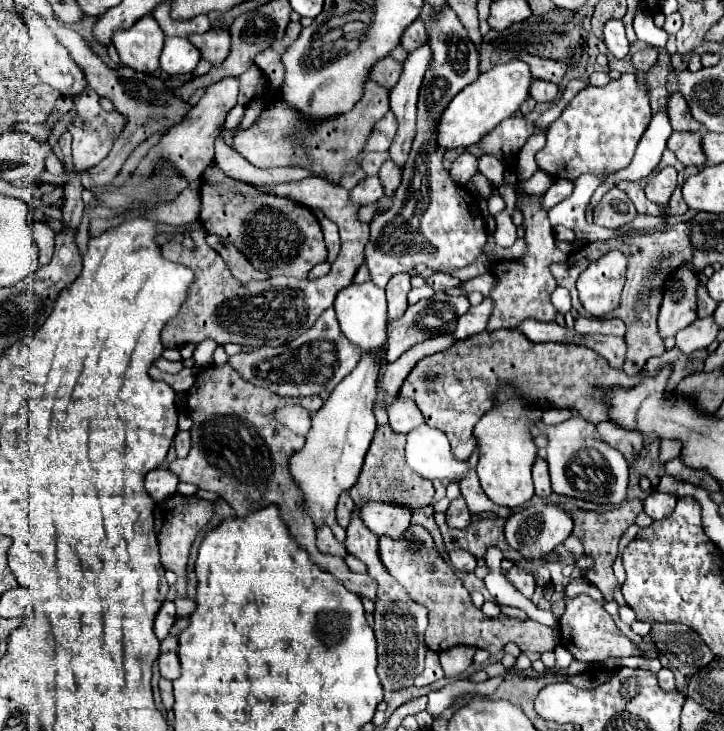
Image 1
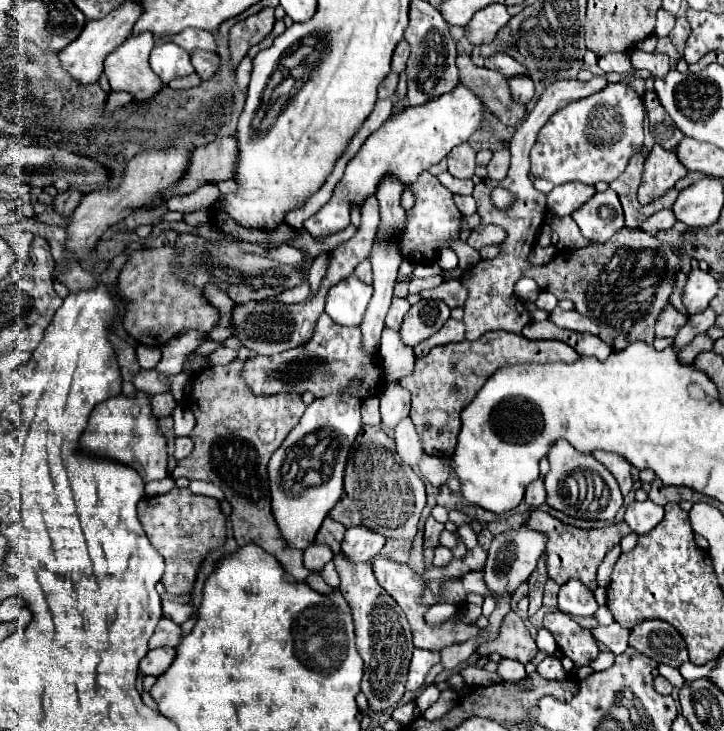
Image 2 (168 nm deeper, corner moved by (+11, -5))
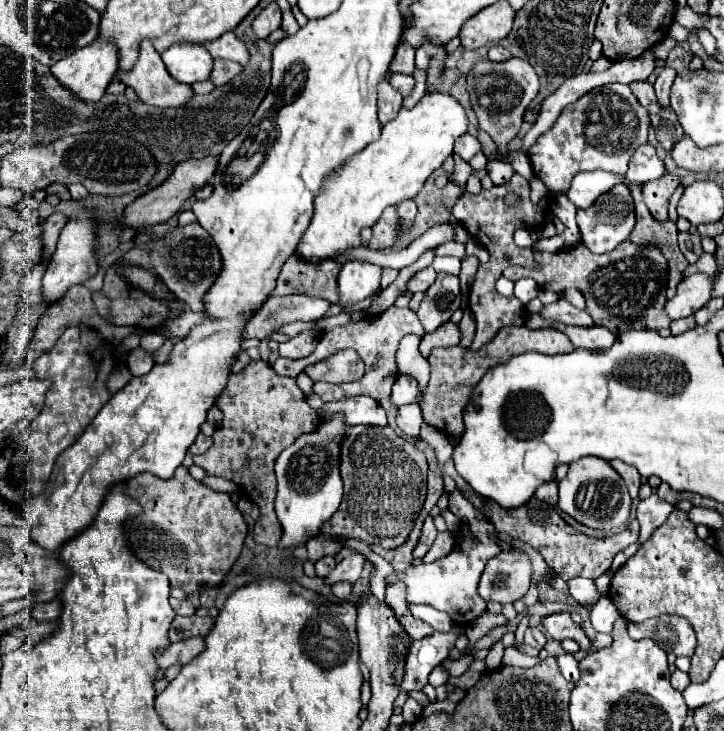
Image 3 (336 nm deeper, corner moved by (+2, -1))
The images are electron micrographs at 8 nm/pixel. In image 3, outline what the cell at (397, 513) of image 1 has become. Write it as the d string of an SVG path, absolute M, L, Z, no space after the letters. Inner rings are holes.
M352 551L348 557L344 557L336 567L334 571L326 577L326 583L332 585L336 581L350 581L354 583L360 573L362 573L362 567L366 563L366 555L362 551Z

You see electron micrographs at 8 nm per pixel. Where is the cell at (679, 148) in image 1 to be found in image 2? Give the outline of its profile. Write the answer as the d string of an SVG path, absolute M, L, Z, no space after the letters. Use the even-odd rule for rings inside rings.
M655 145L649 157L645 159L643 179L637 191L637 199L641 199L641 203L651 203L655 199L661 199L685 175L687 169L681 167L675 151L665 151L659 145Z

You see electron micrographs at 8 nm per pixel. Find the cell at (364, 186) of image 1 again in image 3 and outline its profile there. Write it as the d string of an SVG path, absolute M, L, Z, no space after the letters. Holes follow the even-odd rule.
M432 91L426 93L412 109L400 109L398 117L382 127L382 137L374 143L370 143L364 151L354 155L338 173L334 173L324 191L318 195L314 201L314 217L298 245L298 253L306 257L308 261L318 261L318 259L330 259L338 251L346 251L350 247L358 247L362 243L360 239L360 229L362 227L372 227L382 215L382 211L388 205L396 205L404 199L416 197L416 193L422 189L426 179L442 167L442 163L452 155L454 141L462 137L468 131L468 117L466 109L448 93Z

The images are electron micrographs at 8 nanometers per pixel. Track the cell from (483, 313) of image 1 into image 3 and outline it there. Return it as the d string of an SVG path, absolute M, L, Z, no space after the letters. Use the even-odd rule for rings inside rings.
M448 321L442 327L438 327L436 331L426 333L422 337L420 353L422 353L422 357L428 357L434 347L452 347L452 345L458 345L460 339L462 339L460 327L456 323L452 323L452 321Z

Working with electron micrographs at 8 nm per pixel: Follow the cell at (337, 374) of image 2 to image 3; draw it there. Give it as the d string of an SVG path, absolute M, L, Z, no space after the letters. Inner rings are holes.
M388 307L384 313L376 315L376 317L366 317L358 323L348 323L348 325L342 325L342 327L334 327L330 331L324 331L324 335L320 337L316 349L312 351L312 355L308 357L302 357L302 359L284 359L284 357L278 357L274 363L272 363L272 369L278 373L278 375L286 375L286 377L296 377L302 369L306 369L308 365L314 365L334 353L338 353L340 349L354 349L360 359L366 363L366 373L360 381L356 383L348 383L348 385L330 385L330 383L316 383L314 385L314 393L330 403L330 401L340 401L342 397L356 397L356 395L368 395L372 399L388 399L390 397L390 389L394 385L394 379L398 377L398 369L396 369L396 361L394 361L394 353L396 353L396 347L398 347L398 341L408 335L408 333L414 333L414 335L424 335L424 329L416 317L416 313L410 309L410 307Z

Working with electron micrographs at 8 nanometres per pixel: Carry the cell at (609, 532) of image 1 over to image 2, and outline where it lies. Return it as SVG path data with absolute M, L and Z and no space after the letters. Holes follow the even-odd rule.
M533 509L529 513L529 519L523 523L525 527L533 529L533 531L541 531L547 537L547 545L545 545L545 565L547 565L547 573L553 581L557 581L557 585L567 583L569 579L579 579L583 581L589 589L597 589L597 569L605 557L605 553L621 543L621 537L629 535L631 529L625 521L621 523L613 523L607 525L603 529L575 529L571 525L563 525L559 519L551 517L549 513L541 511L541 509Z

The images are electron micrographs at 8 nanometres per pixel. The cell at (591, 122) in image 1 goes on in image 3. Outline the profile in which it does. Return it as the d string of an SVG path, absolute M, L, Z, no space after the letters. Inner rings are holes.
M604 85L590 93L586 93L576 103L568 105L566 111L556 119L554 127L542 135L534 147L528 151L528 157L532 161L534 175L554 193L566 193L574 175L580 171L610 171L616 175L626 175L626 167L630 161L630 155L642 145L648 143L648 127L650 127L650 115L646 113L646 107L642 107L636 99L636 95L630 91L628 85Z

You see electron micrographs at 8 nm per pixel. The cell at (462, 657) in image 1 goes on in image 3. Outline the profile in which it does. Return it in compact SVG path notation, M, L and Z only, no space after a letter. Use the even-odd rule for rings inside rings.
M522 549L500 551L486 563L478 593L492 593L492 601L514 603L524 597L532 579L532 561Z

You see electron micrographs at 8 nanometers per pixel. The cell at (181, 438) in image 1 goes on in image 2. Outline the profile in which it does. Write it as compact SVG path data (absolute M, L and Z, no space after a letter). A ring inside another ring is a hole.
M177 437L177 439L175 439L175 457L177 457L177 459L189 457L191 451L193 451L193 441L191 441L191 437Z

